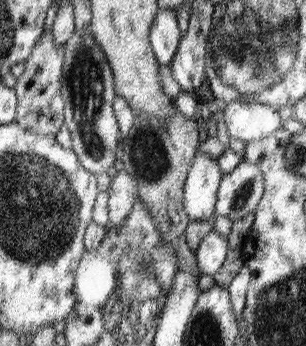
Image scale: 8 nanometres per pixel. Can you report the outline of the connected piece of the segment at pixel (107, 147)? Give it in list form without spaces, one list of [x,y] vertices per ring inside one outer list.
[[[90,32],[74,34],[65,44],[66,58],[62,74],[62,96],[66,101],[64,124],[70,131],[73,151],[91,174],[101,174],[109,170],[117,156],[119,144],[119,126],[113,114],[115,80],[109,60]]]

